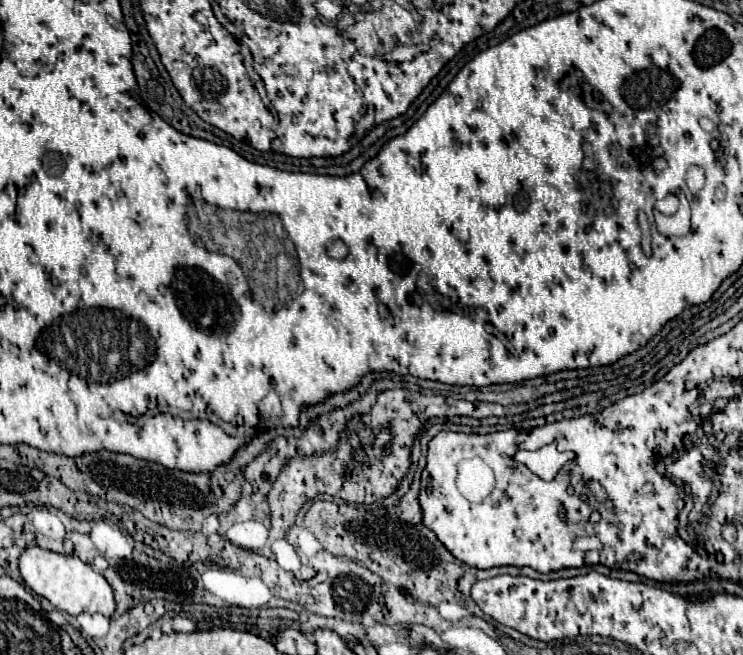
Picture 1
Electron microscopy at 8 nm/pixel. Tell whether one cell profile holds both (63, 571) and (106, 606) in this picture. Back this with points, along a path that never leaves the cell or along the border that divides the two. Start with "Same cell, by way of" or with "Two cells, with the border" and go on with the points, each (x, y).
Same cell, by way of (88, 589)

